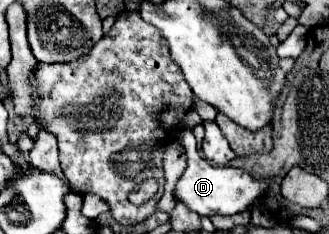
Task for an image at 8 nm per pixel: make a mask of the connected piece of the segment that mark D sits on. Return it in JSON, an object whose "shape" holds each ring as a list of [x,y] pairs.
{"shape":[[[184,130],[180,134],[180,144],[186,150],[188,166],[176,184],[174,198],[184,200],[188,208],[192,208],[196,214],[200,216],[238,214],[242,210],[248,210],[268,190],[268,184],[270,184],[268,178],[254,178],[250,172],[234,166],[212,166],[208,160],[200,158],[192,130]]]}

